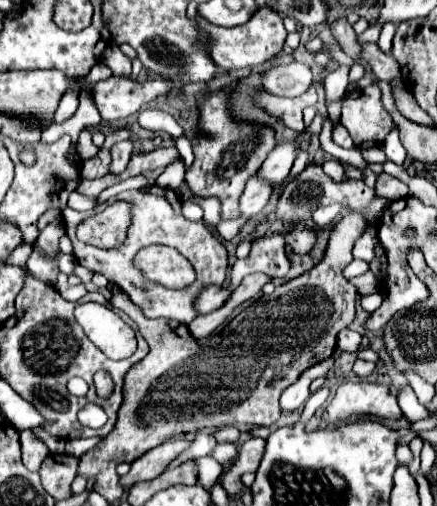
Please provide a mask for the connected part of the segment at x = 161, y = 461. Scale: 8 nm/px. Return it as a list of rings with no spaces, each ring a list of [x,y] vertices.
[[[165,441],[163,445],[147,451],[131,463],[131,471],[125,477],[121,477],[121,487],[131,489],[135,483],[159,477],[165,471],[165,467],[187,447],[189,441]]]

